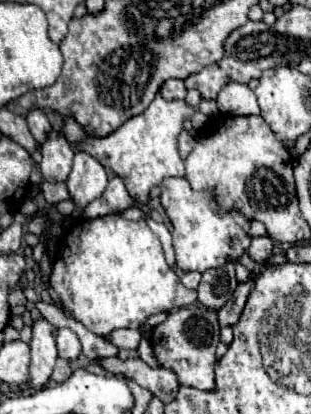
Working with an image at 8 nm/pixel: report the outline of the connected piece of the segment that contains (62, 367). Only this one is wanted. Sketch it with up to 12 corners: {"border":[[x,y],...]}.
{"border":[[63,358],[57,360],[53,382],[61,384],[73,374],[71,364]]}

